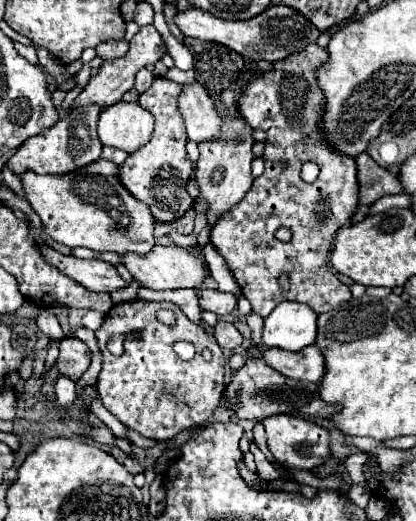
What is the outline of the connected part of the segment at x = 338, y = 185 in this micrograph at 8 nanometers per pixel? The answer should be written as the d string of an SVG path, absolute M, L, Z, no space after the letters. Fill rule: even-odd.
M311 43L301 53L289 55L283 61L275 63L273 71L267 71L251 81L247 91L243 93L239 101L239 111L243 119L253 125L253 129L263 129L267 133L265 141L265 171L259 179L253 181L249 193L233 207L229 213L221 215L221 221L217 221L211 227L211 243L219 251L219 255L225 259L229 271L233 273L235 281L241 287L241 293L251 301L253 311L261 315L263 319L269 317L269 313L283 301L299 301L309 305L315 313L325 313L335 309L337 305L351 299L351 291L347 285L343 285L335 273L329 269L329 251L335 233L349 225L351 215L355 213L355 207L359 203L357 199L357 167L355 159L335 153L329 145L325 145L325 139L319 131L319 117L323 107L323 93L319 89L319 83L315 79L315 69L327 61L327 51L321 49L317 43ZM313 161L319 165L319 177L313 183L305 183L301 179L301 165ZM279 227L287 227L293 233L293 239L289 243L281 243L275 237L275 231ZM281 275L289 277L291 287L285 291L279 287Z

